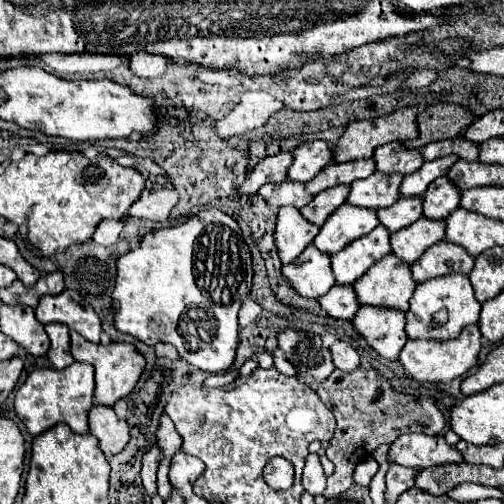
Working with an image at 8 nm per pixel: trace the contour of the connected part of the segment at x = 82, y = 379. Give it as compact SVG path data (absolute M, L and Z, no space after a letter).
M72 363L66 369L36 369L20 385L14 397L14 409L30 435L40 435L56 423L66 423L74 433L88 433L88 411L94 405L94 367Z

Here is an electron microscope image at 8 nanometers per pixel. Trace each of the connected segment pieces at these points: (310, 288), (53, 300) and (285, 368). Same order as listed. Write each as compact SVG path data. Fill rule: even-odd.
M308 245L298 255L298 261L284 265L282 275L290 281L298 295L314 299L322 297L336 283L330 269L330 257L326 257L326 253L318 253L314 245Z
M64 289L62 293L58 295L46 295L42 297L42 301L38 303L36 307L36 317L40 323L64 323L68 325L70 329L78 331L82 337L86 337L88 341L92 343L100 343L100 333L102 333L102 323L100 323L100 317L96 315L96 311L92 307L84 307L80 301L80 293L72 291L72 289Z
M274 349L272 351L272 357L274 357L274 367L280 373L284 373L284 375L296 375L296 369L286 361L286 357L284 357L284 353L280 349Z

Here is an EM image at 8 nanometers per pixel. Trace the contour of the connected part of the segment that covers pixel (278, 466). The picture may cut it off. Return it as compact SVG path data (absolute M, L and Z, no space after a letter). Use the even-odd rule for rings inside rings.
M274 457L264 467L264 481L276 491L290 489L294 485L294 465L282 457Z

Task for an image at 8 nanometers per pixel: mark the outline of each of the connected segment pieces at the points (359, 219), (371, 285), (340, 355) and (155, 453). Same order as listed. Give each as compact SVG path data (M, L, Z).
M344 203L334 211L334 215L322 225L320 233L314 237L314 245L320 251L336 253L344 249L358 237L364 237L378 225L378 215L372 209L358 209Z
M394 253L382 257L382 261L378 261L378 265L372 265L368 269L368 273L364 273L356 283L354 283L358 301L362 305L386 305L392 309L408 309L408 301L414 295L416 289L416 281L410 275L410 265L402 265L402 261L398 261L398 257L394 257Z
M338 339L332 347L332 359L334 359L334 365L342 371L352 371L354 367L358 367L360 363L360 357L358 357L358 351L350 345L350 341L344 341L344 339Z
M160 447L148 449L142 457L142 483L144 483L144 489L150 497L156 493L156 471L158 471L160 461L162 461L162 449Z

